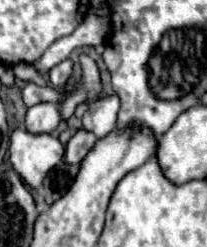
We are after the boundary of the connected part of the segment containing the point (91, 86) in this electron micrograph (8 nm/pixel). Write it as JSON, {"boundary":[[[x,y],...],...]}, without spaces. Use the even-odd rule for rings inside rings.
{"boundary":[[[80,54],[80,66],[82,66],[82,80],[80,84],[76,86],[76,90],[70,94],[70,98],[60,106],[60,118],[62,120],[68,120],[72,114],[74,114],[74,108],[84,102],[84,100],[90,100],[90,98],[96,98],[102,90],[100,86],[100,74],[98,74],[98,66],[96,62],[86,56],[86,54]]]}

